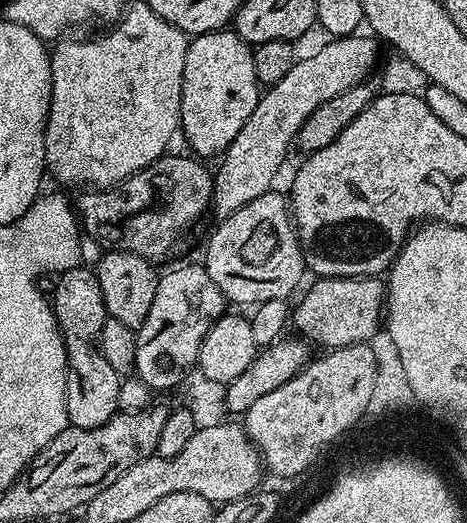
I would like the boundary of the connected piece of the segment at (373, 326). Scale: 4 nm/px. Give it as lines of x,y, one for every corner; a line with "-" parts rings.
322,276
312,281
314,284
310,286
305,292
305,297
302,298
291,312
291,324
295,329
297,327
296,335
304,338
310,345
316,346
316,344
322,344
322,349
332,350
335,348
345,348
348,344
364,344
372,341
372,336
382,331
383,328
383,313
385,310
385,286
386,281
378,278
377,276

